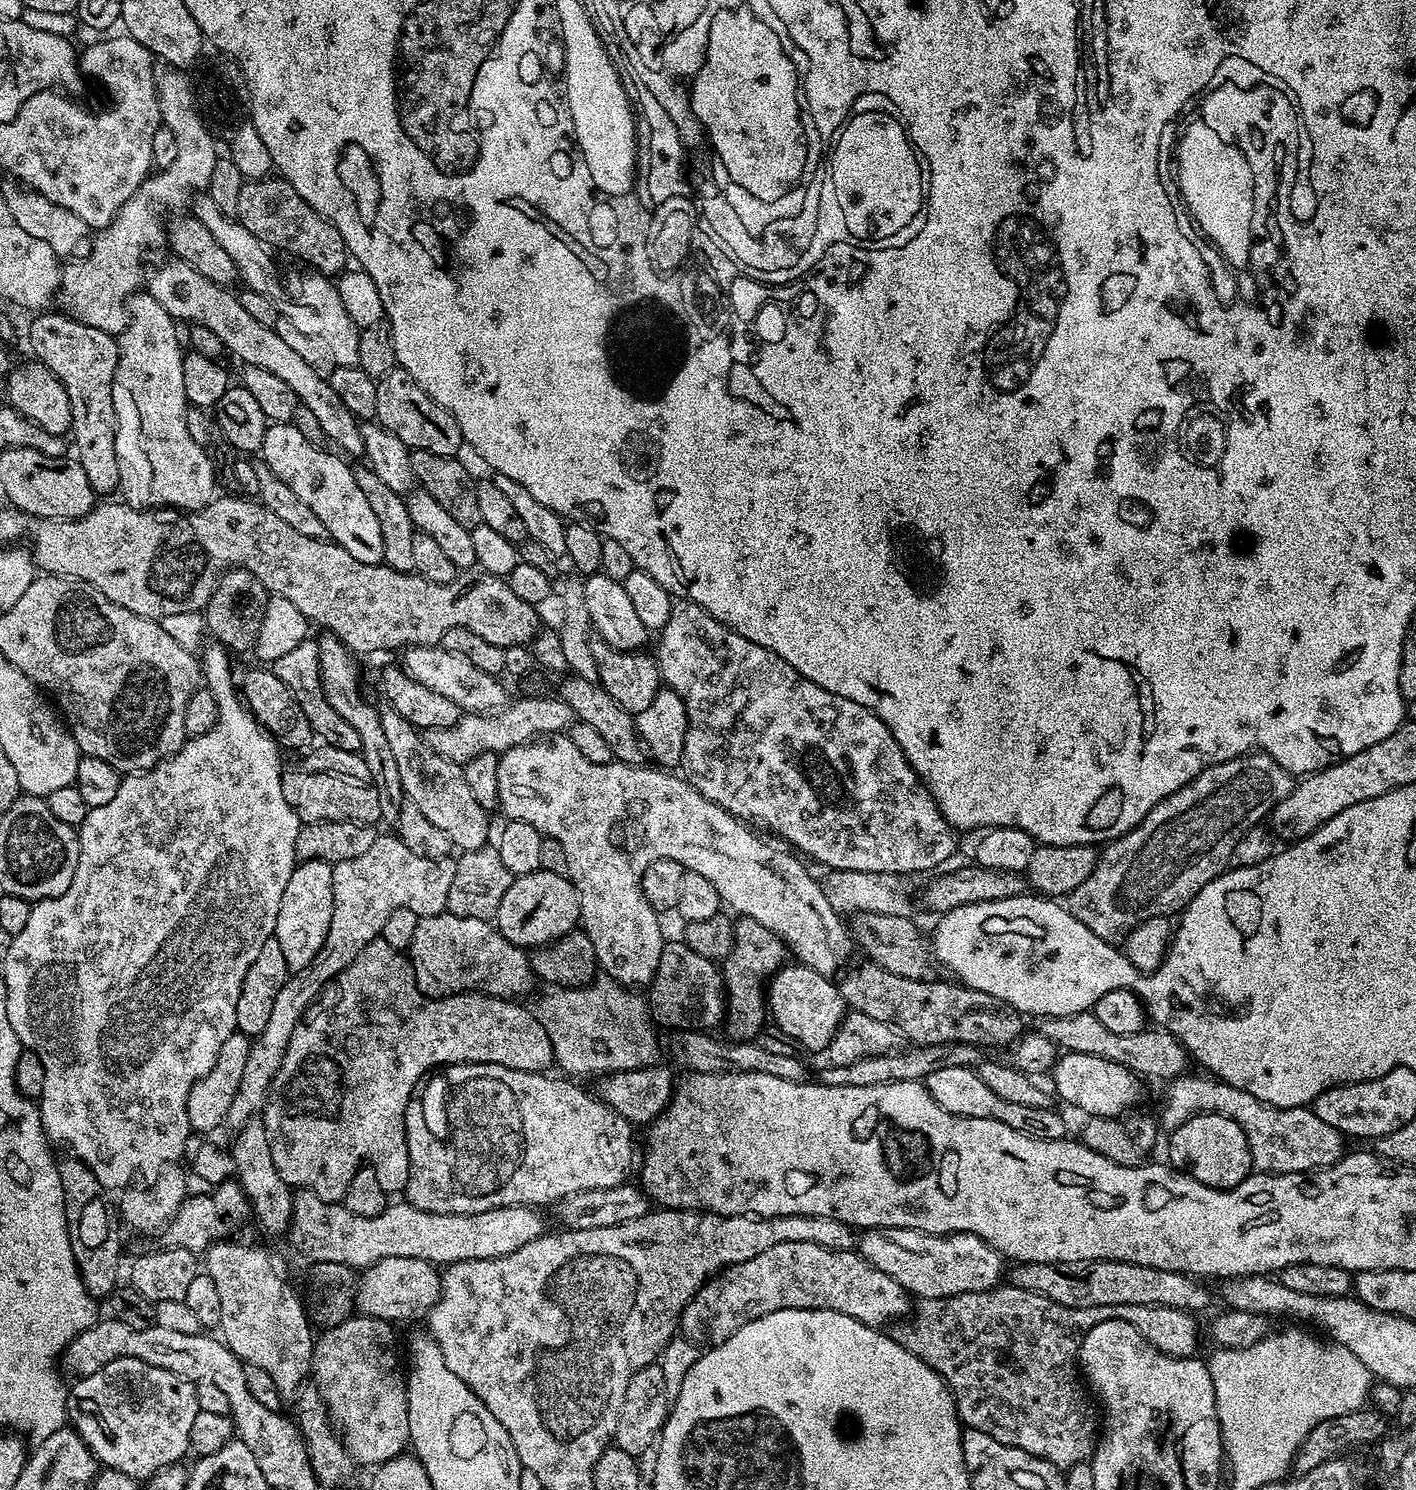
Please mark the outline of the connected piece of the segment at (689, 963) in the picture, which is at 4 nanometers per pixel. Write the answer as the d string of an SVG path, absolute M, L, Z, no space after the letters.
M683 942L665 943L661 947L646 1000L655 1023L675 1030L716 1030L712 1028L719 1024L721 1027L726 1016L726 989L721 969L713 961L702 958L702 954L694 954Z

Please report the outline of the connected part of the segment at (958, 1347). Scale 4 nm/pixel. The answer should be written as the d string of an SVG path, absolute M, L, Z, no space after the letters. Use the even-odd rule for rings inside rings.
M997 1286L995 1288L991 1288L990 1290L982 1290L981 1292L971 1292L970 1294L954 1294L953 1296L947 1296L946 1298L930 1298L929 1300L917 1299L915 1301L914 1307L910 1312L910 1319L907 1322L909 1324L901 1323L899 1325L900 1333L898 1333L898 1339L904 1347L909 1348L916 1357L918 1357L922 1362L926 1362L930 1367L934 1369L935 1372L938 1373L940 1377L944 1380L945 1384L947 1384L948 1389L952 1391L952 1398L956 1402L956 1415L960 1417L961 1421L968 1428L973 1428L974 1430L982 1430L982 1434L990 1434L990 1438L994 1438L998 1442L1002 1442L1007 1446L1007 1448L1017 1448L1018 1450L1026 1450L1026 1454L1034 1454L1038 1458L1042 1458L1046 1462L1050 1462L1054 1467L1059 1468L1061 1470L1066 1470L1070 1466L1074 1466L1075 1464L1085 1463L1091 1457L1094 1451L1094 1437L1097 1435L1096 1432L1096 1416L1098 1420L1098 1412L1092 1409L1092 1404L1088 1401L1088 1396L1090 1397L1089 1389L1086 1387L1085 1381L1082 1379L1081 1373L1078 1371L1078 1357L1080 1354L1080 1344L1084 1340L1084 1334L1093 1328L1096 1323L1098 1323L1102 1318L1101 1309L1098 1308L1071 1308L1070 1306L1062 1306L1058 1302L1054 1302L1049 1296L1043 1296L1042 1294L1034 1294L1030 1290L1026 1290L1025 1288L1018 1288L1015 1286L1007 1286L1008 1288L1004 1288L1005 1286Z

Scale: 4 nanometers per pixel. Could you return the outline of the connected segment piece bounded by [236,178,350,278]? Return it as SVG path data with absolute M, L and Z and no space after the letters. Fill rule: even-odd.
M265 178L249 180L242 186L242 194L238 194L238 210L236 216L250 234L254 234L264 244L273 249L281 248L284 252L293 252L301 256L321 276L335 278L345 271L349 263L350 253L342 234L327 216L318 214L306 201L290 186L290 182L283 178Z

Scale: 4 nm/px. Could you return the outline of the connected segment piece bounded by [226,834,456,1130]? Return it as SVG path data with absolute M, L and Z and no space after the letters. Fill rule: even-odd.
M377 835L374 846L370 846L370 850L366 850L366 854L360 855L359 858L350 858L332 865L332 877L334 878L334 914L330 918L330 930L326 934L326 942L322 942L322 950L318 950L318 954L314 958L314 962L310 962L310 966L306 966L306 970L301 972L293 972L289 975L288 981L282 986L282 990L278 990L278 998L274 1002L274 1011L270 1014L269 1020L266 1021L266 1030L262 1030L260 1036L255 1037L250 1043L250 1054L246 1054L246 1067L242 1069L242 1086L238 1090L238 1094L234 1094L234 1102L228 1111L226 1121L227 1127L232 1127L232 1130L239 1129L246 1123L247 1120L253 1119L263 1109L264 1099L268 1096L268 1087L272 1084L272 1079L276 1077L278 1066L282 1062L282 1058L286 1052L286 1046L290 1042L290 1034L294 1034L294 1026L298 1026L298 1022L304 1017L304 1011L311 1006L312 1001L319 996L320 991L324 989L324 985L336 979L336 975L342 970L346 970L350 966L350 962L354 962L354 958L358 958L358 954L362 954L362 950L371 940L377 939L383 933L386 926L386 918L390 918L390 914L394 914L394 910L399 908L409 908L414 910L414 914L419 916L436 916L438 913L445 911L448 907L448 899L450 898L450 885L454 883L454 870L456 869L456 860L445 858L435 860L434 858L422 858L422 854L414 854L414 850L410 850L410 846L403 839L400 840L396 836Z

